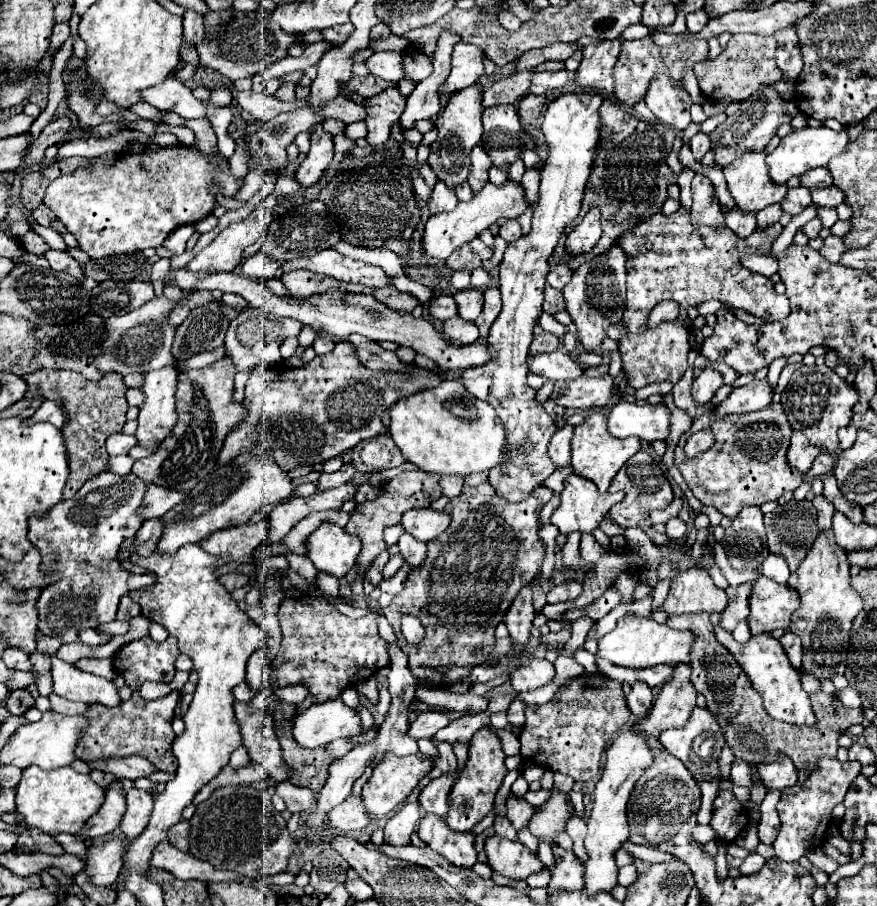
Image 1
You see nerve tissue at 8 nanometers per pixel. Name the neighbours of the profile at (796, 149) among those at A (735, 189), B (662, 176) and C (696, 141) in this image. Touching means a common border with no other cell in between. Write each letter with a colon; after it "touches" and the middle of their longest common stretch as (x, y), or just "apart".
A: touches (769, 174)
B: apart
C: apart

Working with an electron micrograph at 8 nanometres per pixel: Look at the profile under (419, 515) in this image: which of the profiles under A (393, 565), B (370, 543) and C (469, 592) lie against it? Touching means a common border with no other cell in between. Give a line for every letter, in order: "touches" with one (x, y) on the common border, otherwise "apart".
A: apart
B: touches (411, 509)
C: touches (446, 529)

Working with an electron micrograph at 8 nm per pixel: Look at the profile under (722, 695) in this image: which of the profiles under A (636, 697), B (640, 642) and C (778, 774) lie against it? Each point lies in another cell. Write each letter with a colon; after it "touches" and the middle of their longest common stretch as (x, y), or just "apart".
A: apart
B: touches (692, 639)
C: touches (776, 759)

